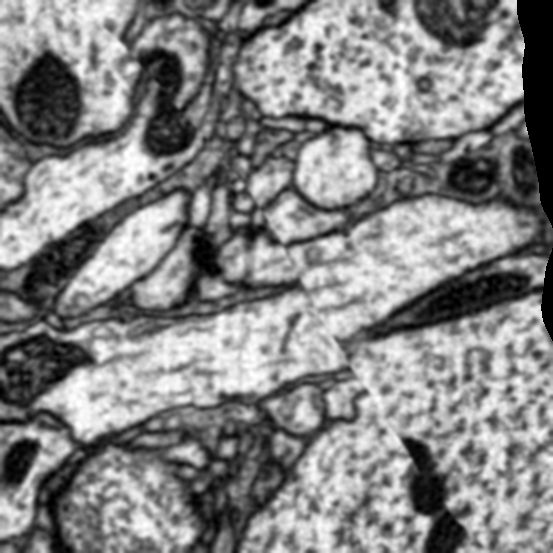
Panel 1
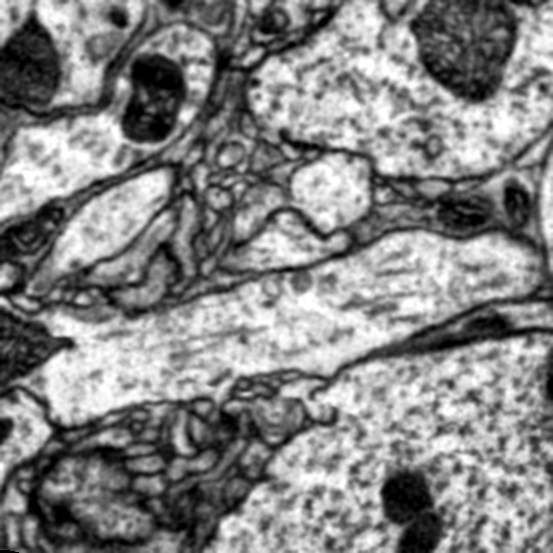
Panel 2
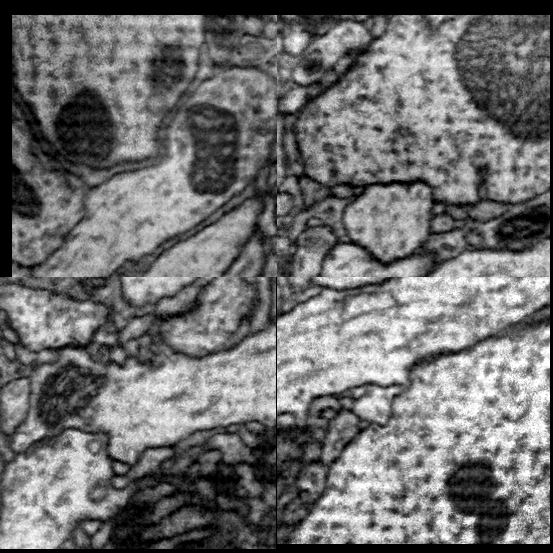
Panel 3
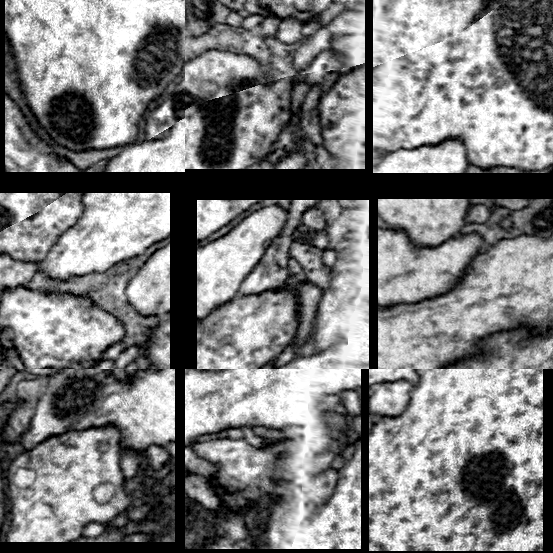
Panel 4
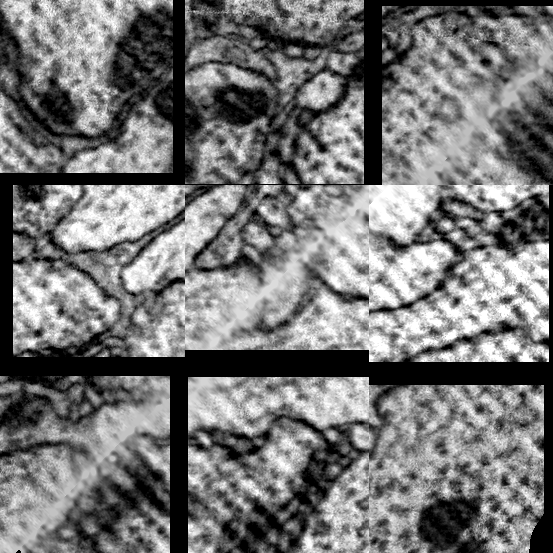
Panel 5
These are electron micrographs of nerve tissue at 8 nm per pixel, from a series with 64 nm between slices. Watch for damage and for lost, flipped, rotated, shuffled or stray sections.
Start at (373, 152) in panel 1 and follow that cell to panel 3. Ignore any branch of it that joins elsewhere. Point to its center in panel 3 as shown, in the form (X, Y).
(442, 224)

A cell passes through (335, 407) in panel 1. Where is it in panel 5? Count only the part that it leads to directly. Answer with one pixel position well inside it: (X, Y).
(365, 438)

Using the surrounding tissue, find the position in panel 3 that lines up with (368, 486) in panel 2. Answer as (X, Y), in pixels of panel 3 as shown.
(429, 486)

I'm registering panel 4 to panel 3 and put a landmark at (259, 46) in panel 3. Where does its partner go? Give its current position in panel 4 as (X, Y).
(240, 36)

